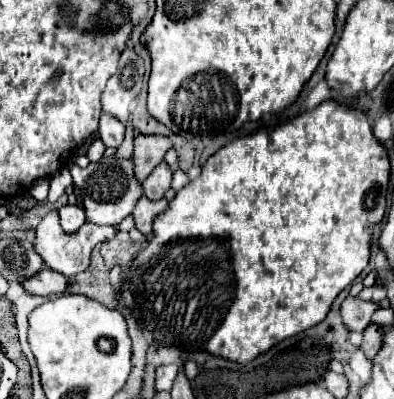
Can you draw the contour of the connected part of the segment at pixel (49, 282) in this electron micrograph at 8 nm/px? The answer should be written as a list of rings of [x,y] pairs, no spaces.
[[[44,267],[44,271],[40,269],[36,275],[28,277],[26,281],[22,281],[24,289],[26,289],[30,295],[54,295],[54,293],[64,293],[70,283],[72,283],[70,279],[66,279],[64,275],[58,275],[56,271],[50,271],[50,269],[46,269],[46,267]]]

